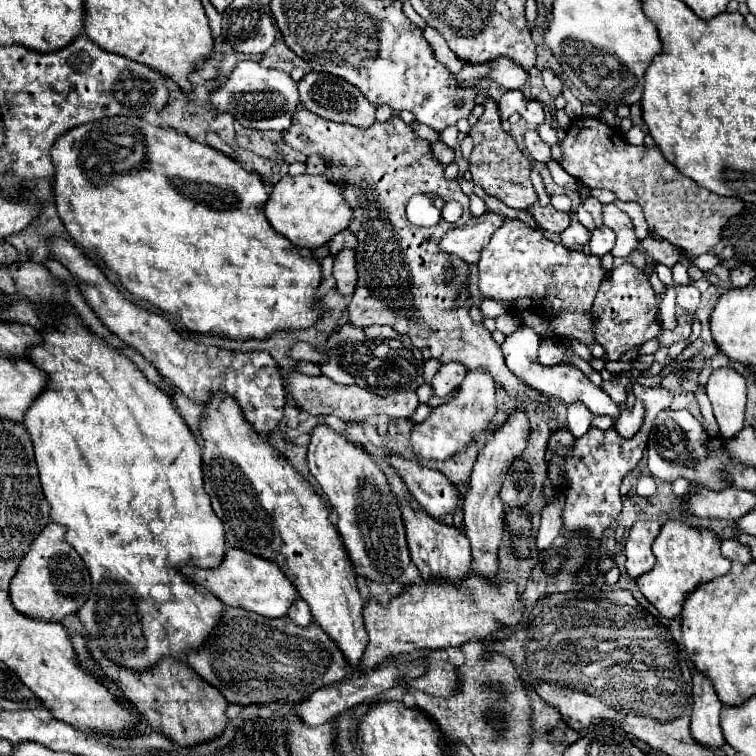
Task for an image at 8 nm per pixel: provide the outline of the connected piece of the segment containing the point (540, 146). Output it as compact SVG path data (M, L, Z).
M527 131L525 133L525 145L527 145L527 151L529 151L531 159L535 159L539 163L549 163L551 161L549 145L541 141L541 137L537 135L537 131Z

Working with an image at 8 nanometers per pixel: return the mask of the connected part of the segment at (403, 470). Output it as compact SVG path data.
M389 453L387 459L407 485L411 497L417 499L431 517L441 519L445 513L457 511L457 489L439 471L425 467L419 461L409 461L399 453Z

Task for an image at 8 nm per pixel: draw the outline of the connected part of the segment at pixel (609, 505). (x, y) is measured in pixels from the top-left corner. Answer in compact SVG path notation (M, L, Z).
M639 383L633 385L633 393L639 401L645 403L645 421L639 433L635 433L631 439L622 438L615 427L601 431L601 429L589 429L581 439L575 441L571 453L565 457L565 509L563 509L563 521L569 529L585 529L589 531L589 545L591 545L591 561L597 559L599 539L603 537L603 531L615 521L621 513L621 497L619 487L627 473L631 473L637 463L643 457L643 451L647 447L647 437L653 427L653 421L659 411L670 408L673 394L662 385L655 387L641 387Z

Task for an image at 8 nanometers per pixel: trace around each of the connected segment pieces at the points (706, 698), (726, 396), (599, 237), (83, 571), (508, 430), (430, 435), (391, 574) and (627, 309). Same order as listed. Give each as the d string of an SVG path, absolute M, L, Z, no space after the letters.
M693 669L691 733L701 745L717 751L717 755L723 755L721 747L725 743L725 737L721 733L721 725L719 725L721 707L723 705L713 689L713 683L701 671Z
M733 367L713 369L707 381L707 395L713 405L713 415L723 437L733 437L743 429L747 385L745 377Z
M597 227L593 231L593 237L589 241L589 247L591 247L591 255L595 257L603 257L607 255L615 245L615 233L609 229L609 227Z
M49 523L39 537L33 541L25 557L21 559L17 573L9 585L9 597L13 607L33 619L41 621L63 621L63 617L73 615L87 601L91 593L91 579L83 559L65 541L65 527Z
M523 409L513 411L503 423L499 423L493 431L489 441L485 443L485 447L479 451L477 461L473 465L471 471L471 483L469 483L469 491L465 495L465 535L471 541L471 557L473 557L473 573L495 581L497 579L497 549L499 543L503 539L505 527L503 527L503 515L505 515L505 507L499 499L499 489L503 485L505 473L509 469L509 465L513 463L515 457L519 457L525 451L527 439L531 433L531 423L529 417Z
M473 369L467 373L465 381L461 383L461 389L455 399L435 407L431 415L413 427L411 431L411 445L419 459L449 459L455 453L463 451L477 435L481 435L487 425L491 423L491 417L495 415L495 381L485 369Z
M317 425L311 431L307 459L311 475L317 479L319 487L329 497L333 511L337 513L337 529L357 573L381 585L397 581L409 567L411 557L401 511L383 471L371 461L365 449L349 443L341 433L325 425Z
M623 263L621 267L607 273L599 287L599 293L595 295L591 317L595 321L595 341L605 349L605 361L621 361L627 351L637 349L661 333L659 303L655 291L649 283L649 277L631 263Z

